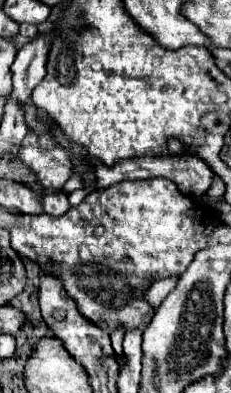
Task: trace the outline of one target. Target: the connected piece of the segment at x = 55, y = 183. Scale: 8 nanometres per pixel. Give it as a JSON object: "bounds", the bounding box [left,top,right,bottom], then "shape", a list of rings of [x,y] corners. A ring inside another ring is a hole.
{"bounds":[20,146,72,188],"shape":[[[40,146],[20,148],[22,162],[36,172],[46,188],[62,188],[66,180],[72,178],[72,162],[68,162],[68,152],[64,148],[40,150]]]}

